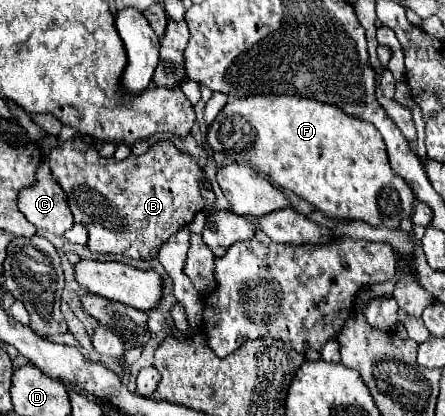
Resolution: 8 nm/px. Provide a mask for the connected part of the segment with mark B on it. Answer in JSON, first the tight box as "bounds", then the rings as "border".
{"bounds":[48,138,212,260],"border":[[[74,138],[74,140],[58,142],[58,146],[50,150],[48,164],[68,196],[68,206],[74,214],[74,222],[82,222],[88,228],[88,248],[92,252],[122,254],[136,260],[156,258],[160,246],[172,234],[188,226],[194,214],[204,208],[202,188],[212,188],[198,160],[178,150],[170,140],[156,142],[142,156],[130,154],[124,160],[114,160],[114,158],[102,158],[94,146],[88,146],[86,142]]]}

